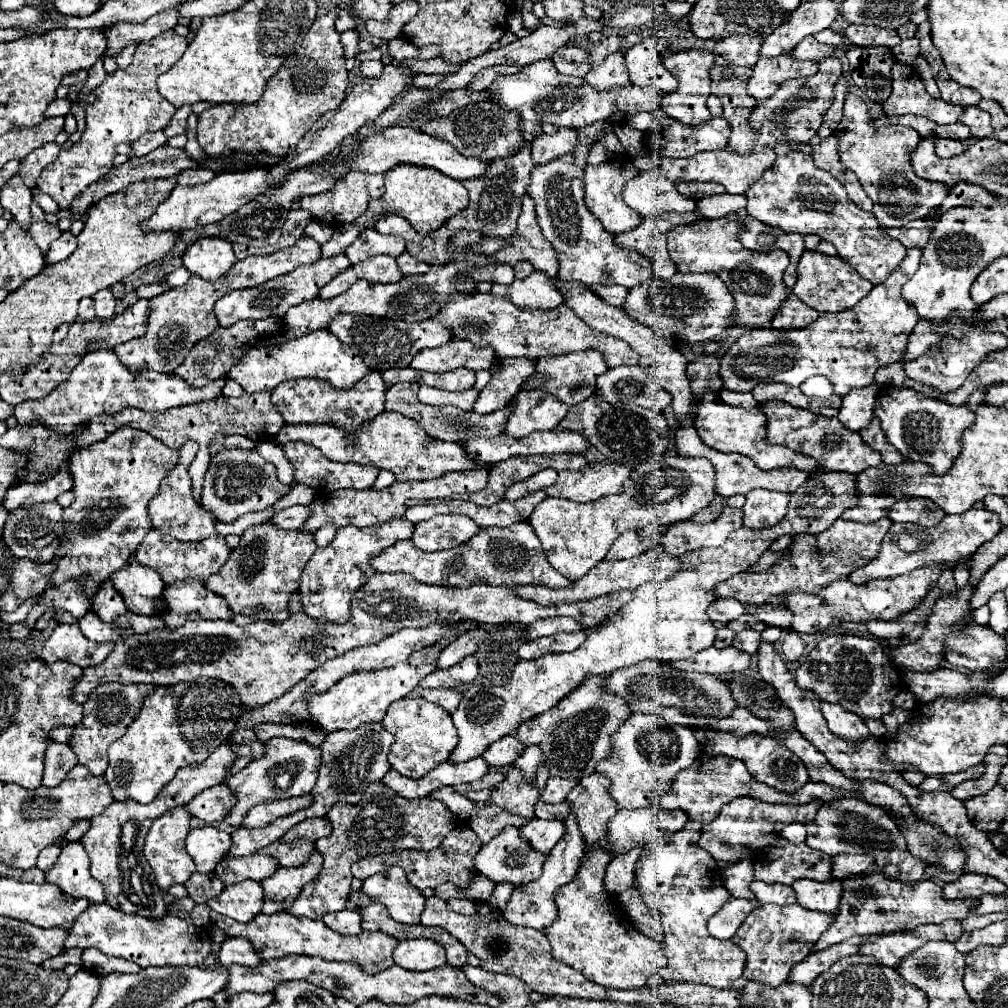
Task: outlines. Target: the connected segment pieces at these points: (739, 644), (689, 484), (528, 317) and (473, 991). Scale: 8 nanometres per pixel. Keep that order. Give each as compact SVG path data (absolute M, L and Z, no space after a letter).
M747 628L747 630L741 630L733 636L733 646L747 652L747 654L755 654L759 648L759 640L761 640L761 634Z
M657 456L641 462L623 484L621 494L577 504L563 498L545 498L531 514L529 524L541 540L547 562L569 580L583 578L605 558L613 540L625 530L639 530L653 522L675 524L703 510L715 496L715 470L709 460L683 456Z
M475 292L471 296L453 296L449 310L447 308L443 310L445 312L441 312L439 316L433 316L433 320L443 320L445 324L451 324L455 338L467 338L473 344L495 348L495 354L501 358L527 356L537 360L543 356L561 356L561 354L595 348L603 352L609 368L623 366L623 364L637 364L639 360L637 352L627 342L589 328L565 304L559 304L557 308L551 308L551 310L535 310L535 308L525 310L515 306L509 298Z
M287 956L287 958L279 958L279 960L263 960L259 966L249 968L249 966L239 966L233 964L229 970L229 984L227 984L227 992L273 992L277 984L287 982L287 980L307 980L313 982L325 990L329 990L333 996L341 996L353 1004L365 1004L369 1000L379 1000L383 1004L413 1004L425 996L447 996L447 998L455 998L455 1000L465 1000L465 1002L473 1002L473 998L479 996L479 990L463 976L461 968L453 968L449 964L445 964L439 970L431 970L431 972L407 972L405 968L399 966L391 966L383 972L377 974L365 974L359 964L353 962L327 962L323 958L311 958L311 956Z

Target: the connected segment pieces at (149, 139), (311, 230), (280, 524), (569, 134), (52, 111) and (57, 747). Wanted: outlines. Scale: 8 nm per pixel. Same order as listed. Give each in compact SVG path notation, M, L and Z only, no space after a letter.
M159 130L159 132L151 132L151 134L141 136L139 140L135 140L131 144L131 148L133 148L133 154L139 158L139 156L147 156L149 152L153 152L159 146L165 146L167 140L169 140L169 136L163 130Z
M313 220L309 226L307 226L307 236L315 238L319 244L325 244L331 240L333 236L333 226L329 222L321 222L321 220Z
M291 506L275 512L269 518L269 524L277 530L297 530L303 526L303 520L307 520L307 506Z
M559 128L557 134L539 134L539 138L533 144L533 160L535 164L547 164L553 158L559 158L567 152L571 152L571 146L575 146L575 132L571 128Z
M57 98L47 106L45 116L53 118L53 116L67 116L71 112L71 100L69 98Z
M51 742L45 756L45 774L43 774L43 786L59 786L67 772L77 764L75 752L67 744Z

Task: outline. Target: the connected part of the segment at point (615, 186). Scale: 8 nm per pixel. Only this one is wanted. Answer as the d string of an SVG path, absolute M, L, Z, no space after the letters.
M617 156L613 160L609 160L607 164L601 164L601 166L587 166L585 168L585 204L587 208L591 210L593 216L597 216L597 220L601 220L601 224L611 232L611 234L621 234L621 232L627 232L627 230L633 230L639 226L639 222L642 221L643 216L637 214L633 208L629 208L625 202L623 202L623 188L625 184L635 178L639 174L639 170L633 166L631 158L629 156Z

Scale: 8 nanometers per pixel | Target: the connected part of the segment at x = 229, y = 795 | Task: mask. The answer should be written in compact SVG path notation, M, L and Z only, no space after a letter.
M219 784L219 786L207 788L185 806L193 812L195 818L201 818L203 822L209 822L209 824L223 822L223 818L235 806L235 792L231 792L227 784Z

